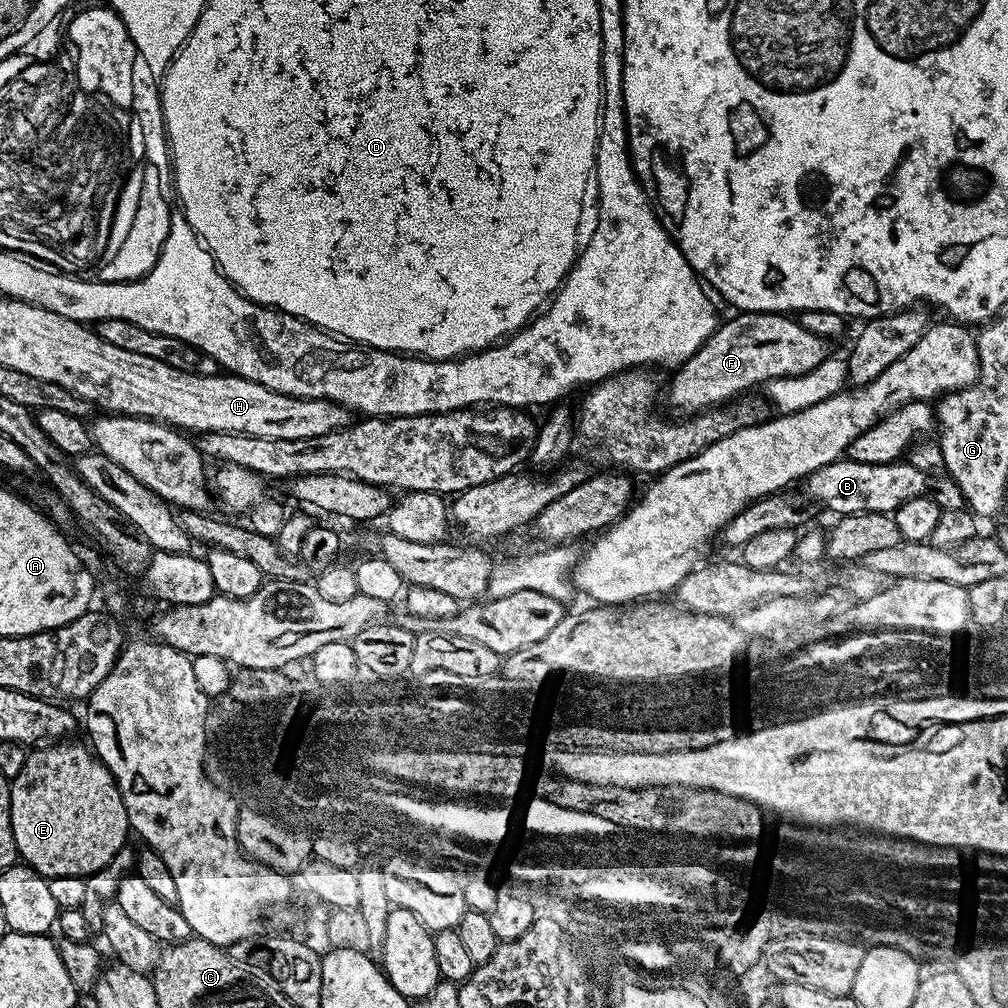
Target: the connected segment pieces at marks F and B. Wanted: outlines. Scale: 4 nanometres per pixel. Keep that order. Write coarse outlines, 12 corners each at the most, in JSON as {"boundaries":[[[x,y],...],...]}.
{"boundaries":[[[740,312],[675,369],[695,414],[800,376],[827,341],[783,313]],[[847,458],[814,470],[806,492],[840,516],[895,513],[928,496],[964,508],[947,474]]]}

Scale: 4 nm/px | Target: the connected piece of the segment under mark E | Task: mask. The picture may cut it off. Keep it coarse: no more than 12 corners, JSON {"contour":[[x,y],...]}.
{"contour":[[85,745],[28,752],[10,780],[19,859],[88,878],[130,825]]}

